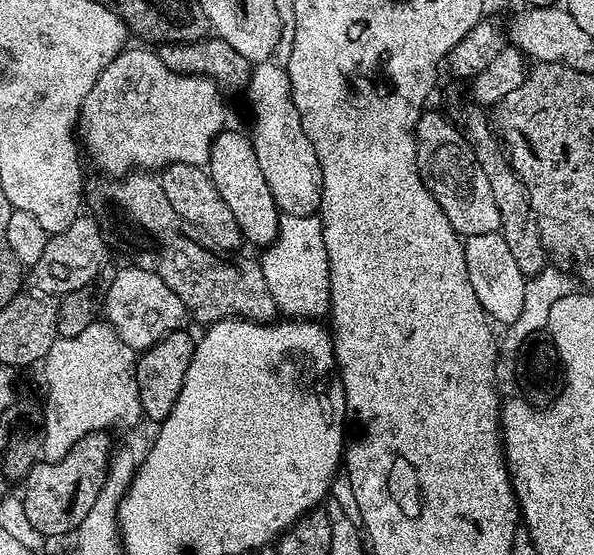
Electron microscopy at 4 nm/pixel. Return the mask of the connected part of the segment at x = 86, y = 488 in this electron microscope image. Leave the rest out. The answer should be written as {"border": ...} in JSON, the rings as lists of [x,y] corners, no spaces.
{"border":[[[106,432],[85,435],[60,461],[40,460],[30,469],[21,482],[21,498],[26,518],[33,523],[37,531],[47,539],[74,534],[75,530],[89,515],[97,495],[105,483],[107,466],[111,463],[113,441]]]}

